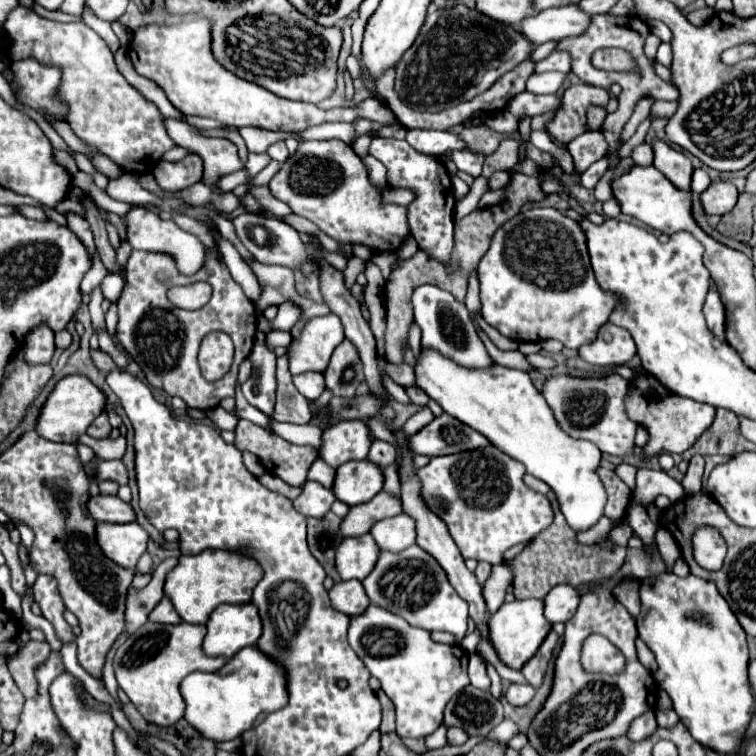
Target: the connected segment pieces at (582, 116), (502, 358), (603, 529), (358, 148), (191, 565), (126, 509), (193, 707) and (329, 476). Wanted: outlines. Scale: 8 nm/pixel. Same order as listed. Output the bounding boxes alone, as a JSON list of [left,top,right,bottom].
[[548,86,610,142],[476,326,532,372],[576,516,622,545],[352,131,375,158],[164,550,262,624],[88,496,136,524],[180,646,288,742],[308,460,336,488]]

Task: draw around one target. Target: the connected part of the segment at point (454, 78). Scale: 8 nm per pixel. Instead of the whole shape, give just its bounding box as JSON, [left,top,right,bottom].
[396,4,534,112]

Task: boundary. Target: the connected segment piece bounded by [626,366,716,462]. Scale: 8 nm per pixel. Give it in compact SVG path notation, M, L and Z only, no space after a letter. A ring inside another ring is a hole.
M636 366L636 374L628 384L628 400L626 400L628 416L636 420L638 426L646 428L648 432L648 442L642 448L642 462L648 462L652 456L670 452L670 454L682 454L686 452L700 436L704 430L708 430L714 422L716 408L709 404L696 402L690 398L680 398L668 388L664 388L652 374L644 372L642 366Z

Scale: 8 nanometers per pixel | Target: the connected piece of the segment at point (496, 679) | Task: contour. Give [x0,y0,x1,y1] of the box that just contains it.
[488,664,502,700]

